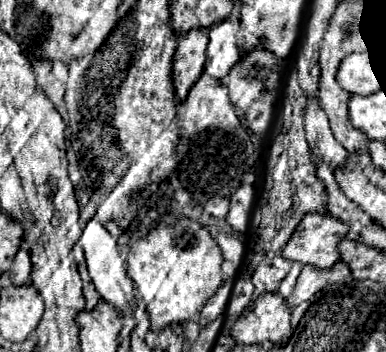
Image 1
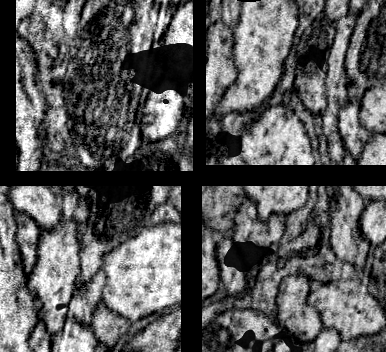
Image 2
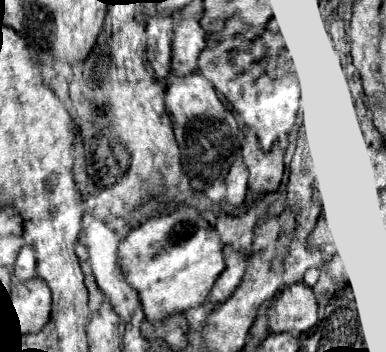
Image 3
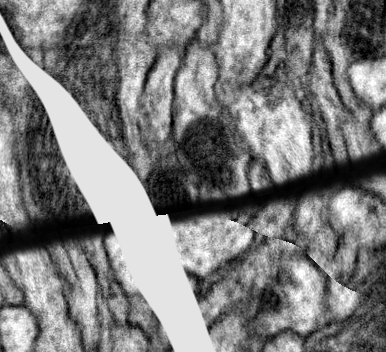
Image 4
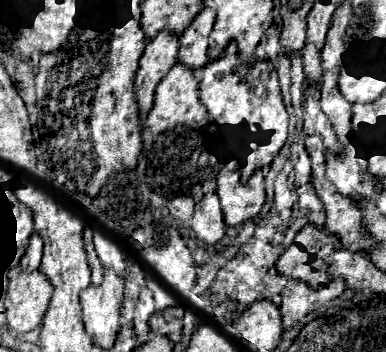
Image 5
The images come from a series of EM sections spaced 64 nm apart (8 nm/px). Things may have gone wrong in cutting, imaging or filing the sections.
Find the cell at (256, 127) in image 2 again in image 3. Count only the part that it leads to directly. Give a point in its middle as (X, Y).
(258, 72)

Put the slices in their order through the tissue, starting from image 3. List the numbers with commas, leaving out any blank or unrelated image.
3, 1, 5, 4, 2

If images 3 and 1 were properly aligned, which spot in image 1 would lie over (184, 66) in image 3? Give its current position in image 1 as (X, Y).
(213, 79)

